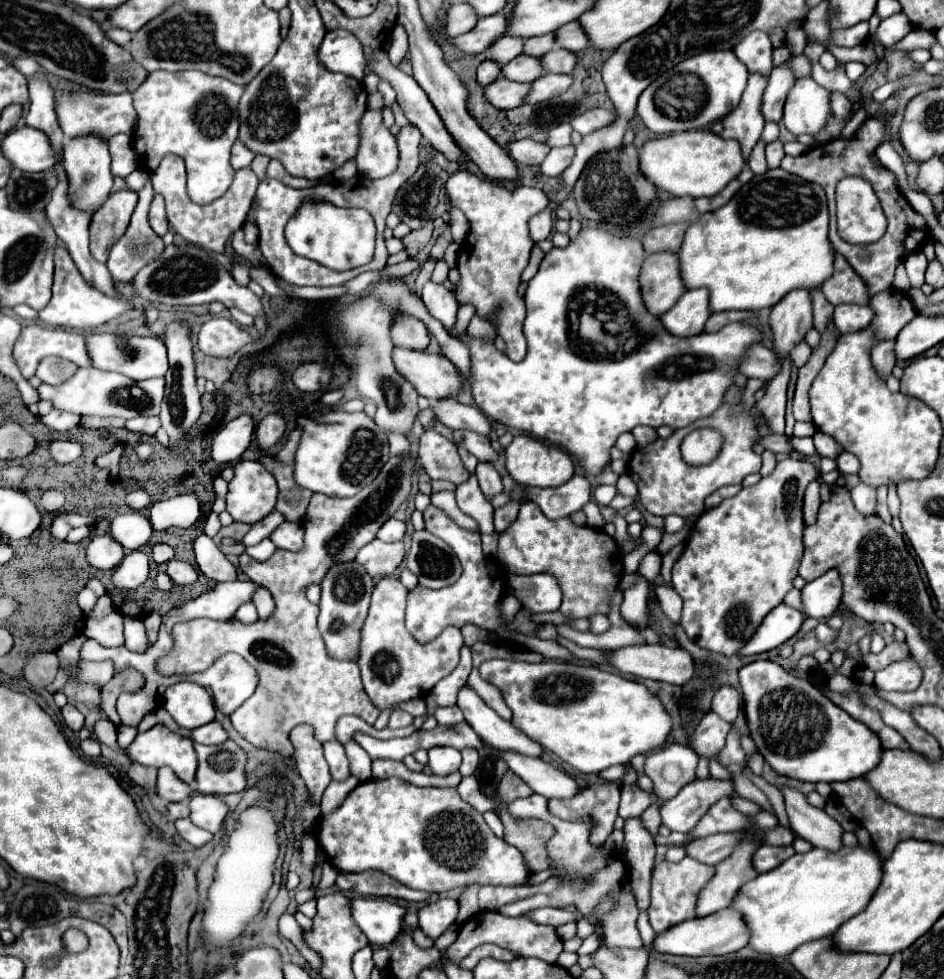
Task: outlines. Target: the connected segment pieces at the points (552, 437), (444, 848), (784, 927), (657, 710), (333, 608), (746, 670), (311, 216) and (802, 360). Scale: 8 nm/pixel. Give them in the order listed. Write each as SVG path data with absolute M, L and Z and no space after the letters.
M582 227L578 239L572 241L566 249L554 247L550 253L546 253L538 273L528 281L528 289L526 289L526 295L524 295L524 303L526 303L526 309L528 309L528 315L526 315L526 321L524 321L524 333L526 333L526 339L528 339L528 355L520 363L514 363L512 359L504 357L504 353L496 349L494 339L474 339L474 337L468 335L466 329L458 331L458 333L454 331L456 313L458 313L458 301L454 297L454 291L446 289L444 285L436 285L436 283L428 281L424 285L424 291L422 291L422 301L424 301L426 309L432 313L432 317L438 319L450 335L454 335L458 341L468 345L468 351L470 351L470 387L472 387L472 397L474 397L476 405L492 421L508 425L508 427L512 427L516 431L522 431L522 433L528 433L532 437L538 437L538 439L542 439L546 443L550 443L550 445L558 445L560 449L568 451L570 455L574 455L578 459L578 465L582 467L582 471L586 475L600 475L606 469L606 465L610 463L610 447L616 443L618 435L622 435L626 431L632 431L638 425L650 425L654 429L658 429L662 425L668 425L672 429L680 429L680 427L688 427L692 421L696 421L700 417L712 415L720 407L720 401L724 399L726 389L732 385L732 375L738 371L736 365L740 363L740 357L744 355L744 351L752 343L760 343L760 339L762 339L762 333L756 327L748 325L748 323L728 323L720 331L700 333L700 335L682 337L682 339L672 335L670 331L666 331L662 321L658 317L654 317L646 309L646 305L642 301L642 295L640 295L640 281L638 281L638 277L640 277L640 267L644 263L644 257L646 257L646 251L644 251L640 241L630 239L630 237L608 237L608 233L604 233L602 229L592 229L592 227L590 229Z
M370 779L360 783L334 813L322 815L318 841L324 847L328 861L338 871L364 871L380 869L396 881L404 883L410 889L420 889L428 893L444 893L456 887L466 887L472 883L478 885L504 885L518 887L526 885L530 871L524 857L516 847L510 847L504 839L498 839L482 815L476 813L468 803L460 801L456 789L442 787L416 787L406 781L390 779Z
M858 843L856 847L844 847L840 851L828 851L828 849L814 847L808 853L794 853L790 859L786 859L776 869L760 873L756 881L744 885L732 909L742 913L752 933L750 935L752 949L774 955L774 957L786 957L792 953L792 949L796 949L796 945L802 945L804 941L814 941L816 937L834 935L836 929L844 921L864 911L874 891L878 889L880 879L882 879L882 859L878 857L874 847L864 847L862 843Z
M488 659L480 665L480 675L502 691L504 701L512 711L512 725L516 729L580 773L600 773L612 765L626 765L636 753L660 747L672 727L670 715L664 711L662 703L642 683L622 679L620 675L602 669L576 667L564 661L516 663L506 659Z
M356 561L334 563L332 569L328 569L328 573L324 575L320 587L322 587L322 599L320 599L318 629L322 633L322 639L328 647L328 651L336 659L358 661L360 629L362 629L364 619L368 615L368 605L370 605L370 593L374 589L374 579Z
M754 661L740 669L750 735L774 771L800 781L848 781L870 773L882 757L882 743L864 723L834 705L818 687L784 671L774 661Z
M304 201L304 205L288 221L286 227L286 241L296 255L338 271L369 263L374 255L375 239L374 220L364 209L340 209L328 203L314 201Z
M802 341L800 345L796 345L794 349L792 349L792 357L794 357L794 363L796 363L796 367L800 369L800 367L804 367L806 365L806 361L810 359L810 353L812 353L812 349Z

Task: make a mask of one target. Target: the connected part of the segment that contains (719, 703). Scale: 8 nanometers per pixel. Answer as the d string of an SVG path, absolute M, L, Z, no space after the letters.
M728 685L720 687L712 699L712 711L728 723L732 723L736 719L736 715L740 713L740 705L742 705L742 701L740 701L738 691Z

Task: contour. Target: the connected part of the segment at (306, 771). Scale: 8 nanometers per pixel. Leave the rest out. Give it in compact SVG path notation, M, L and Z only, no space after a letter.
M298 725L296 729L292 729L290 741L296 747L294 761L298 765L300 777L306 781L312 801L320 803L324 789L332 781L328 773L328 763L324 759L322 743L314 737L314 731L310 725Z

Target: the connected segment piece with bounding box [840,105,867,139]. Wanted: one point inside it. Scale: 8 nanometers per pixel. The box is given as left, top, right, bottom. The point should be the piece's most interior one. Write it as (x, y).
(858, 118)

